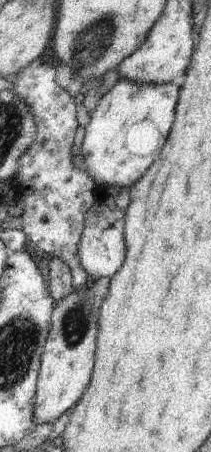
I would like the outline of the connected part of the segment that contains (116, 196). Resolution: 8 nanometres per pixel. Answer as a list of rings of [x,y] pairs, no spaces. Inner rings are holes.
[[[112,186],[96,189],[95,202],[85,214],[83,232],[78,244],[81,266],[91,276],[91,280],[97,280],[102,276],[111,277],[121,268],[125,260],[123,222],[127,208],[129,208],[128,189]]]

